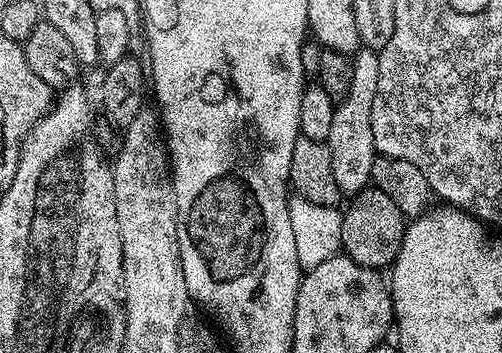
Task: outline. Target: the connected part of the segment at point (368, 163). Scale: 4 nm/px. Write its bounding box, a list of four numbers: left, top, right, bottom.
[327,47,379,198]

